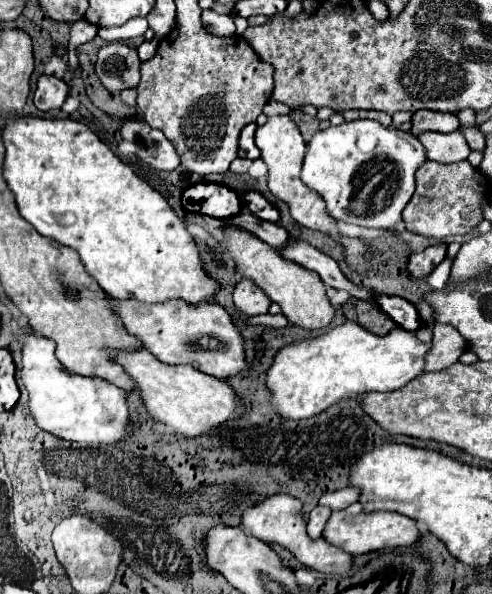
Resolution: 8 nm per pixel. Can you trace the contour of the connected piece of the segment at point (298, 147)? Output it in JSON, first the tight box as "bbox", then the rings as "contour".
{"bbox":[255,115,367,271],"contour":[[[275,115],[275,117],[269,117],[267,123],[263,127],[257,129],[255,133],[255,143],[257,147],[261,149],[261,159],[267,163],[269,167],[269,189],[273,195],[277,195],[279,199],[283,199],[285,203],[289,203],[289,209],[291,209],[291,217],[303,225],[303,227],[309,227],[309,229],[317,229],[317,231],[323,231],[323,233],[329,233],[333,239],[337,239],[343,247],[345,247],[345,255],[347,255],[347,261],[351,267],[355,267],[357,271],[365,271],[367,269],[367,259],[365,259],[365,249],[367,245],[359,239],[349,239],[349,237],[343,237],[337,227],[335,227],[335,221],[327,215],[325,211],[325,205],[323,205],[323,197],[319,197],[319,193],[311,193],[307,189],[307,185],[303,185],[299,173],[301,173],[301,167],[303,167],[303,157],[307,153],[307,145],[303,141],[303,135],[299,131],[299,125],[291,119],[291,115]]]}

